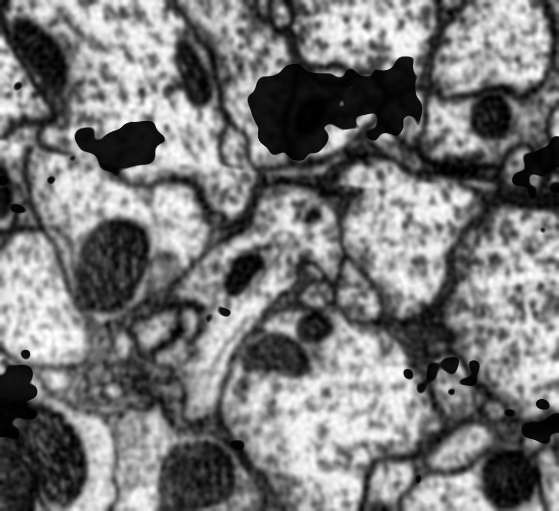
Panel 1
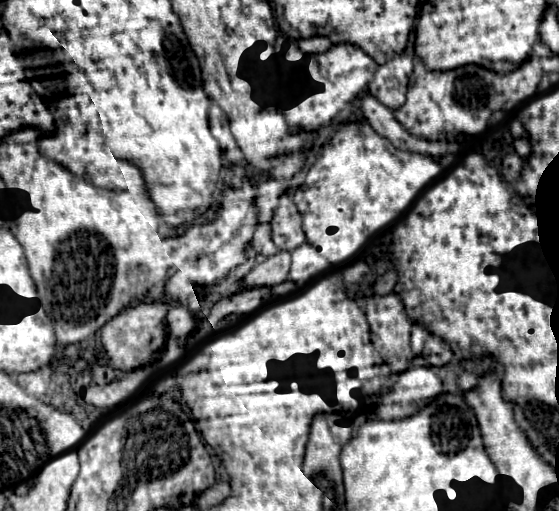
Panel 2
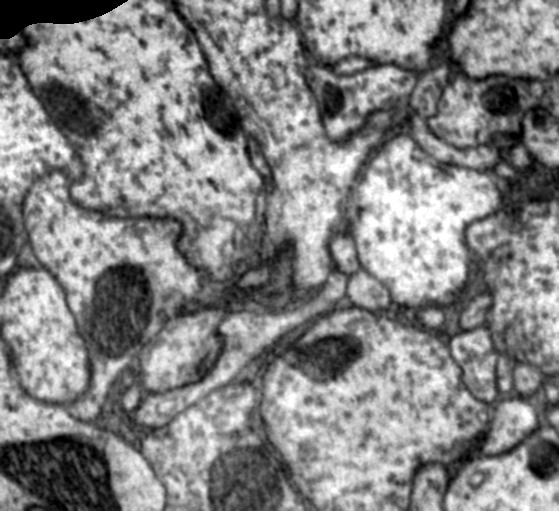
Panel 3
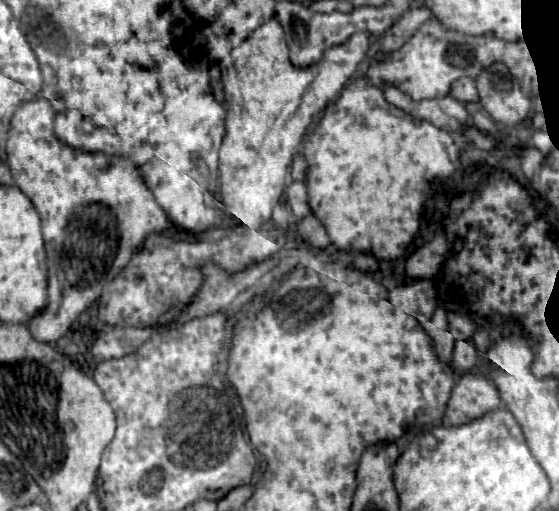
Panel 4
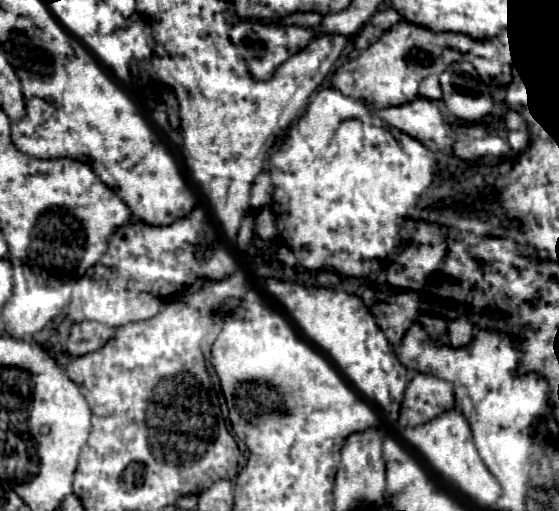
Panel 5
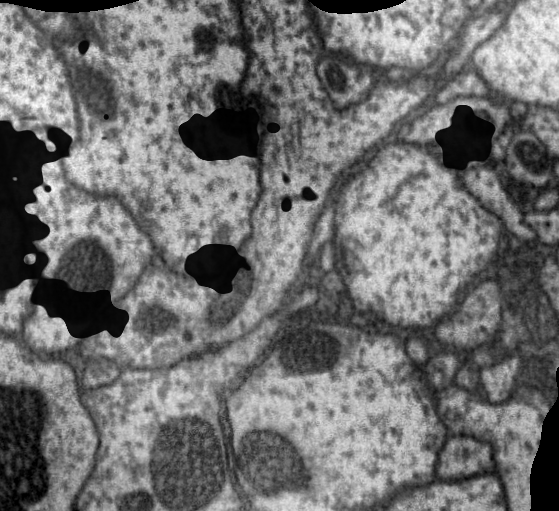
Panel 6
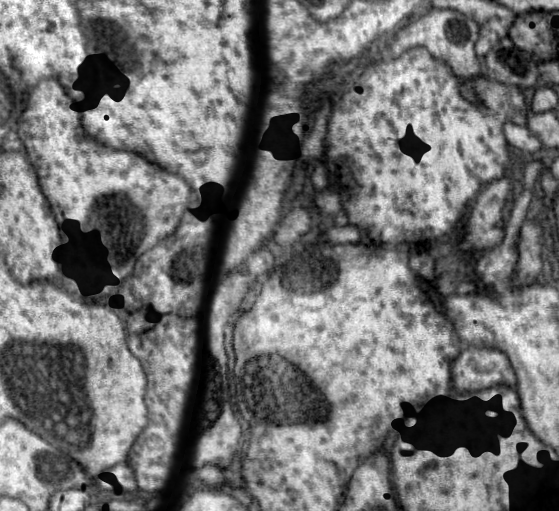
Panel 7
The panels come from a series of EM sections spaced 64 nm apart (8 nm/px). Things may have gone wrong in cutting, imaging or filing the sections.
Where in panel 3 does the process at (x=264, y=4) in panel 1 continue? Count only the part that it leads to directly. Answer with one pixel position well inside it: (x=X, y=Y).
(x=272, y=4)

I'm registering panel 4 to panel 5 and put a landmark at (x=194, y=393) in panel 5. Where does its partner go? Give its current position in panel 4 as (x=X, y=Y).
(x=216, y=404)

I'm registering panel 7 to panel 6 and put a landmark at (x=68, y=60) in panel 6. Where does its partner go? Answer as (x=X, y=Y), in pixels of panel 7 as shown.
(x=71, y=7)

